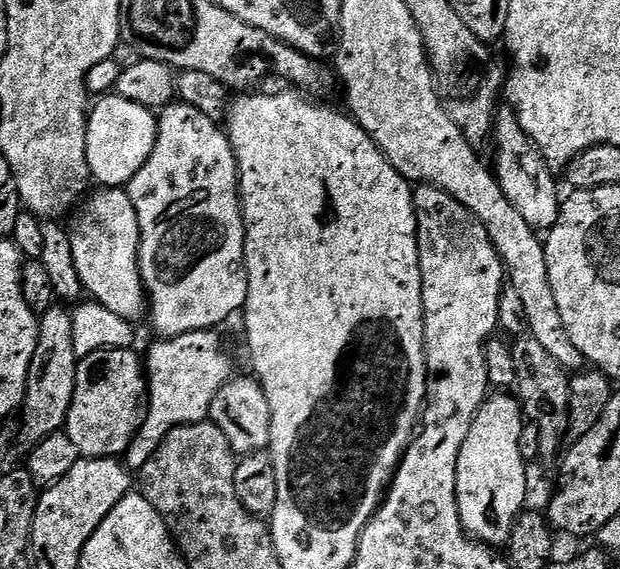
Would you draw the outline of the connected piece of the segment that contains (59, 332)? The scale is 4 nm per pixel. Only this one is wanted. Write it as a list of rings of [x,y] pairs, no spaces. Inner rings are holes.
[[[55,307],[38,317],[36,351],[32,351],[32,363],[28,367],[26,394],[20,410],[20,428],[16,445],[28,451],[40,443],[49,433],[59,432],[68,419],[68,407],[72,407],[72,395],[76,391],[76,371],[80,358],[73,347],[73,321],[69,308]]]

